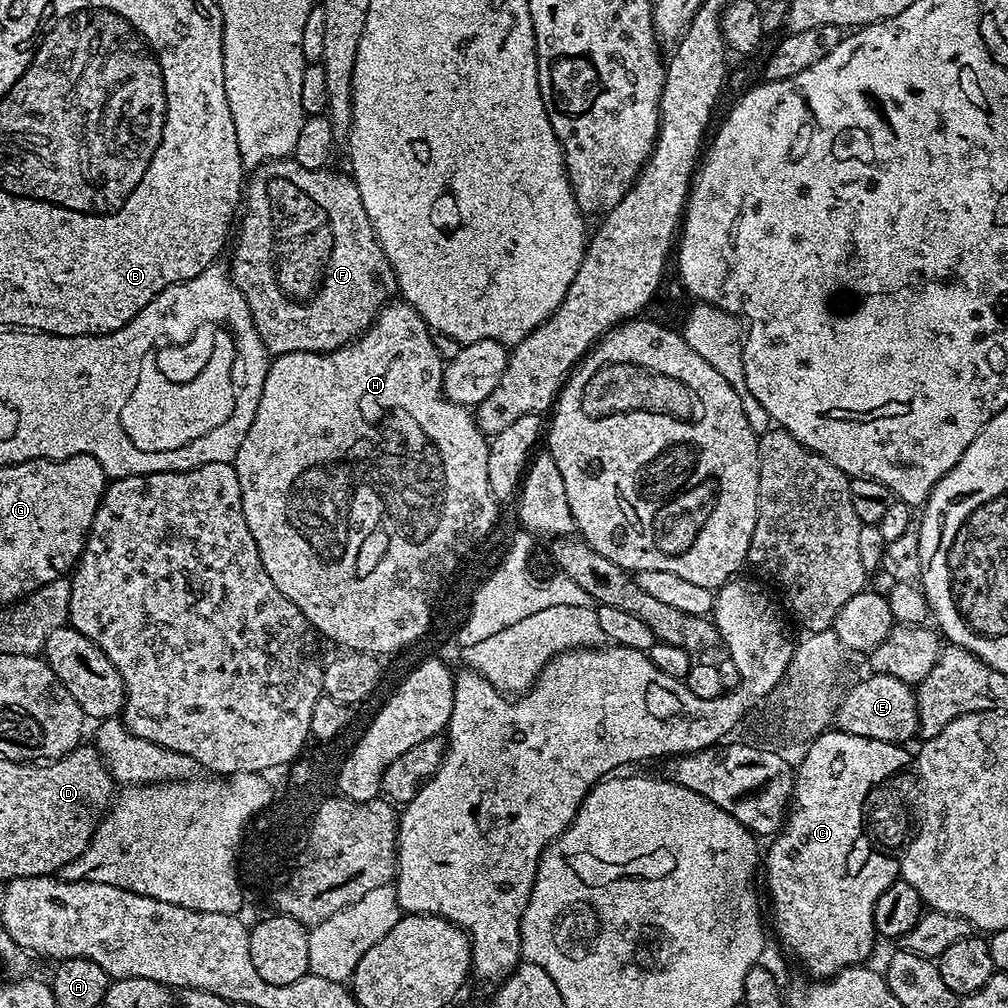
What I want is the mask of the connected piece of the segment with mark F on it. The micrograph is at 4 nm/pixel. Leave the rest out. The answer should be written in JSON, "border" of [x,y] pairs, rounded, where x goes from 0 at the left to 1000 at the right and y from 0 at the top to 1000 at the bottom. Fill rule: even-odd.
{"border":[[[292,157],[264,159],[255,162],[249,168],[244,179],[244,186],[240,190],[240,202],[243,207],[246,205],[246,211],[243,214],[241,211],[236,218],[236,229],[232,234],[234,247],[230,250],[230,258],[228,257],[228,273],[230,279],[236,284],[240,296],[244,296],[244,304],[250,309],[256,337],[259,337],[270,348],[271,354],[289,349],[330,349],[349,340],[353,334],[359,333],[361,328],[373,318],[373,313],[395,290],[393,269],[387,264],[387,260],[377,243],[377,238],[373,235],[367,212],[363,212],[363,208],[359,204],[359,192],[355,192],[353,180],[349,178],[348,174],[341,172],[340,175],[337,171],[329,170],[325,167],[304,169],[304,165],[296,165],[296,161]]]}

